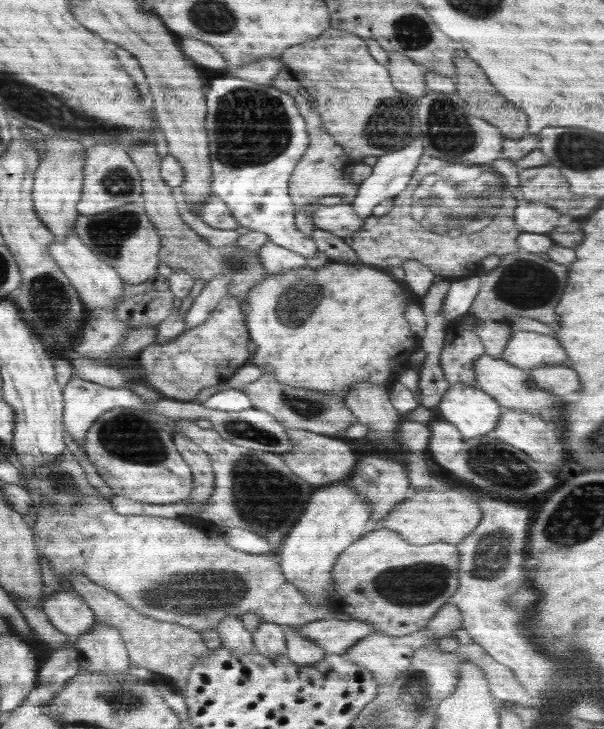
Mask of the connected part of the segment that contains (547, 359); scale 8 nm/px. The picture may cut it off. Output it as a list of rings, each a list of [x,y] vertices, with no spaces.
[[[512,331],[501,359],[516,368],[568,365],[567,352],[553,337],[532,331]]]

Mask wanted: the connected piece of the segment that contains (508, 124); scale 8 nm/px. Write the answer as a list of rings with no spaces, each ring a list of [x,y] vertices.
[[[454,56],[453,63],[456,69],[454,81],[457,93],[464,99],[473,116],[486,120],[488,124],[497,127],[504,138],[520,139],[527,135],[529,125],[526,113],[514,103],[506,100],[488,80],[484,71],[476,66],[476,62],[466,57]]]

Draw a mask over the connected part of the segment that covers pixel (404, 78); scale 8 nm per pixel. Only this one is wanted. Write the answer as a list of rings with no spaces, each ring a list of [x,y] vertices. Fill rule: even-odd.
[[[389,52],[385,64],[394,88],[419,99],[426,91],[424,70],[399,52]]]

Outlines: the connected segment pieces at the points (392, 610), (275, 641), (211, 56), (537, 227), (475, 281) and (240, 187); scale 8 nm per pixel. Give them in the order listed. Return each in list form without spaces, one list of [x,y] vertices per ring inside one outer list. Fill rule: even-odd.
[[[376,528],[364,533],[360,539],[340,553],[331,568],[332,600],[329,608],[338,619],[360,620],[372,626],[376,633],[384,636],[406,636],[426,628],[430,619],[454,596],[459,586],[457,544],[436,542],[436,544],[415,545],[404,540],[397,532]]]
[[[260,622],[260,626],[251,633],[254,648],[268,660],[286,656],[286,637],[279,624]]]
[[[183,37],[178,39],[179,49],[201,69],[226,70],[227,62],[210,44],[198,39]]]
[[[520,201],[513,209],[513,219],[522,232],[535,232],[548,234],[553,228],[558,226],[558,218],[561,216],[557,208],[548,206],[544,203],[532,203],[530,201]]]
[[[476,274],[452,281],[443,302],[443,315],[450,322],[455,322],[457,316],[469,312],[470,305],[480,290],[482,279]]]
[[[225,73],[210,80],[210,90],[205,97],[207,102],[205,128],[212,173],[210,192],[227,204],[239,226],[264,232],[269,236],[270,242],[287,248],[286,250],[290,252],[296,252],[306,260],[316,257],[318,250],[315,240],[312,236],[301,233],[296,226],[297,208],[289,194],[290,175],[310,146],[306,121],[300,116],[294,104],[295,100],[270,84],[258,84],[252,80],[227,76]]]

